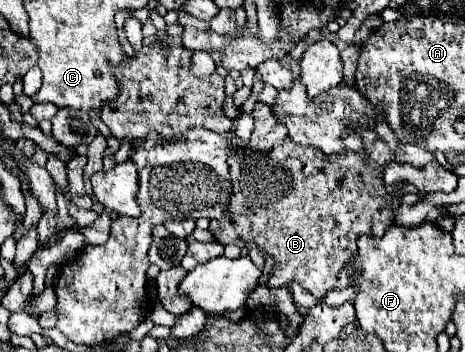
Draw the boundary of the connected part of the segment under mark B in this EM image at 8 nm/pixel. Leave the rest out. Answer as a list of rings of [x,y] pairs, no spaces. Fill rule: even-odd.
[[[290,138],[276,144],[270,152],[248,152],[244,158],[230,158],[230,180],[232,180],[232,198],[228,202],[230,214],[210,220],[210,232],[220,244],[236,244],[244,248],[246,244],[256,244],[266,250],[274,260],[274,268],[268,276],[268,286],[280,288],[292,282],[298,282],[312,296],[322,300],[334,288],[348,288],[352,278],[360,278],[360,270],[354,268],[348,272],[354,256],[358,254],[356,240],[362,234],[386,232],[394,224],[394,212],[390,208],[390,194],[384,190],[382,170],[390,162],[406,162],[416,168],[424,168],[434,156],[428,150],[418,146],[402,144],[398,150],[390,150],[380,138],[374,144],[362,144],[360,152],[342,152],[342,154],[322,154],[314,148],[294,146]],[[262,182],[270,182],[262,190]]]

